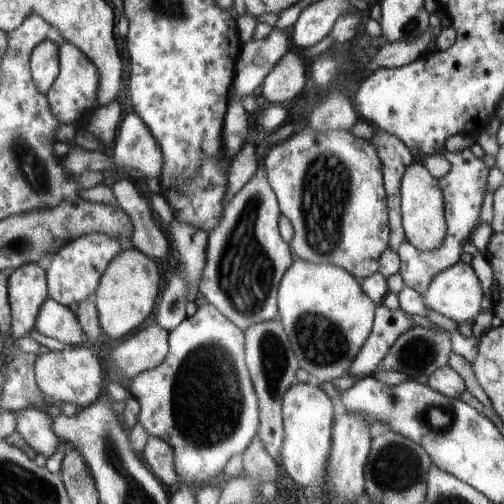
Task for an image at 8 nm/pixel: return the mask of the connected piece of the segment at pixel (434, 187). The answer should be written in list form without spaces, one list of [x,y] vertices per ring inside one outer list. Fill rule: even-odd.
[[[412,163],[401,178],[401,219],[405,240],[419,251],[432,251],[443,243],[447,233],[444,195],[439,179],[432,177],[422,164]]]

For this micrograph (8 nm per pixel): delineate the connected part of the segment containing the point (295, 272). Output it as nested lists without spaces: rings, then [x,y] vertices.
[[[293,257],[292,264],[282,275],[277,305],[281,323],[295,352],[299,368],[303,368],[320,383],[346,375],[352,361],[358,356],[373,329],[377,304],[364,294],[359,280],[336,265],[317,265]]]

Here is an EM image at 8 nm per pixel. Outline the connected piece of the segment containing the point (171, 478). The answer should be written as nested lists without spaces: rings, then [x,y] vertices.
[[[149,436],[142,459],[162,484],[174,486],[181,483],[174,464],[173,448],[165,440]]]

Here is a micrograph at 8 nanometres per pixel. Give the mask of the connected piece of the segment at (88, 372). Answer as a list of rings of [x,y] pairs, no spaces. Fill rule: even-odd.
[[[94,346],[73,347],[72,351],[50,351],[35,362],[35,379],[39,390],[49,396],[54,404],[72,403],[83,409],[95,403],[103,394],[102,366]]]

